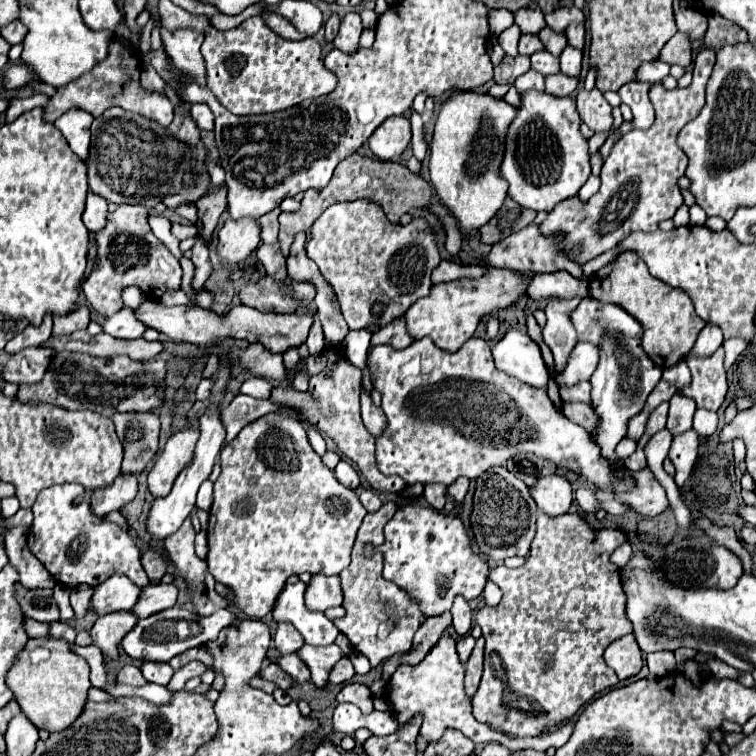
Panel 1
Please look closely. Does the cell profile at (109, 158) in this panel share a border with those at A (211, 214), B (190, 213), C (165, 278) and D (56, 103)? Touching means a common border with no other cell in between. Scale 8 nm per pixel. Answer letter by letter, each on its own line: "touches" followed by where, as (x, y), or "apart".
A: touches (204, 195)
B: touches (184, 203)
C: touches (134, 204)
D: touches (134, 112)

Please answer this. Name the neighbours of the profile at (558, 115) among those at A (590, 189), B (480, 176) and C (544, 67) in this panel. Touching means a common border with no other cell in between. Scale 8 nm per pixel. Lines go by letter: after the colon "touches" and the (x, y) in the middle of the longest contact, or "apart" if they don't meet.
A: touches (582, 185)
B: touches (503, 153)
C: apart

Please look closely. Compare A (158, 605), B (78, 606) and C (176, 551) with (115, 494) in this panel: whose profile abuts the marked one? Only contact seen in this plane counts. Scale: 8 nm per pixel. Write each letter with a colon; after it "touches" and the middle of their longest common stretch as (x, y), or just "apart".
A: apart
B: apart
C: apart

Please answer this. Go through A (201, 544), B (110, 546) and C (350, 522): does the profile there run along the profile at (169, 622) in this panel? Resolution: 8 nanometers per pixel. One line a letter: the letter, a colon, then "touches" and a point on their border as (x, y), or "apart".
A: apart
B: apart
C: touches (234, 615)

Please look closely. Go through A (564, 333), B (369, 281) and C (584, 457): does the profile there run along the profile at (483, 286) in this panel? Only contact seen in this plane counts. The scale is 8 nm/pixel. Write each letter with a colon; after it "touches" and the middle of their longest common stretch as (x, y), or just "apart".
A: apart
B: touches (418, 299)
C: touches (441, 348)

